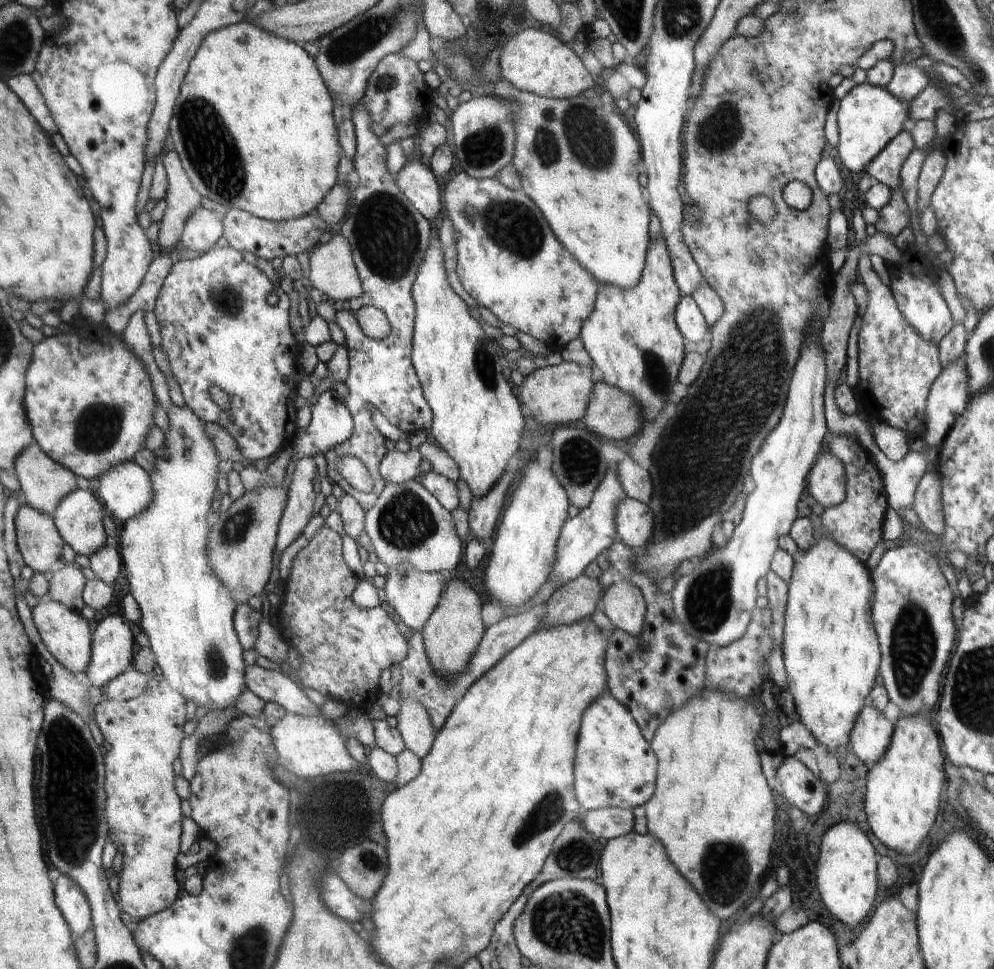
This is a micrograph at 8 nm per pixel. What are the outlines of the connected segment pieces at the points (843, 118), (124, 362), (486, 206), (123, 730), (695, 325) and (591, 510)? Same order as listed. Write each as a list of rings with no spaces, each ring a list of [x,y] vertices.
[[[868,82],[854,86],[840,101],[837,114],[838,151],[842,166],[856,178],[865,174],[872,160],[882,153],[891,140],[903,131],[908,118],[906,102],[892,96],[886,88],[872,86]]]
[[[72,330],[69,334],[46,337],[36,344],[36,354],[28,370],[26,402],[36,441],[44,452],[77,475],[88,478],[94,485],[112,468],[134,461],[147,448],[150,432],[156,427],[158,398],[152,376],[148,374],[144,360],[110,330],[98,330],[90,338],[84,338]]]
[[[453,171],[445,183],[444,208],[454,228],[458,278],[480,306],[486,306],[516,330],[538,338],[550,351],[561,352],[568,342],[580,336],[583,325],[595,310],[598,280],[560,246],[542,212],[525,192],[514,192],[497,178],[476,180],[464,171]]]
[[[164,672],[149,677],[146,692],[134,700],[98,701],[95,719],[103,733],[108,749],[107,755],[107,802],[106,818],[111,826],[112,842],[124,848],[125,870],[119,886],[119,906],[134,921],[143,921],[172,908],[180,898],[178,882],[178,856],[182,852],[184,834],[183,798],[178,794],[176,760],[181,758],[182,743],[186,738],[186,703],[182,692],[174,690]]]
[[[691,295],[680,298],[676,308],[676,326],[679,326],[680,334],[694,344],[702,342],[708,332],[705,316]]]
[[[613,465],[612,470],[604,476],[603,482],[600,482],[591,504],[580,509],[576,516],[567,518],[556,545],[556,564],[552,566],[552,580],[558,580],[562,585],[580,577],[580,574],[587,570],[587,566],[602,552],[610,550],[610,546],[617,541],[616,508],[624,498],[626,498],[626,492],[620,484],[616,466]]]

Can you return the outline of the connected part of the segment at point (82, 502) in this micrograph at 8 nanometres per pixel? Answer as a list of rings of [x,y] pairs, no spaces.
[[[93,486],[87,490],[77,490],[67,496],[60,504],[55,519],[66,543],[70,544],[76,553],[91,557],[106,548],[112,541],[106,530],[106,513],[106,506]]]

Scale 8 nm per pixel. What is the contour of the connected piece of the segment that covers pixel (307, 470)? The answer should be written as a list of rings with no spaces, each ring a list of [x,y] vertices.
[[[312,458],[297,460],[292,482],[288,489],[287,508],[283,512],[282,524],[279,526],[278,544],[275,546],[275,574],[280,564],[283,552],[292,542],[295,542],[304,532],[308,522],[317,510],[312,484],[318,481],[316,463]]]

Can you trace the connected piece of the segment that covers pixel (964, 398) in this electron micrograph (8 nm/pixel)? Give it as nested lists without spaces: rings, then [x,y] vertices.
[[[958,358],[943,366],[938,380],[932,386],[927,403],[927,430],[925,441],[933,447],[940,447],[954,426],[957,418],[968,406],[968,376],[966,363]]]

